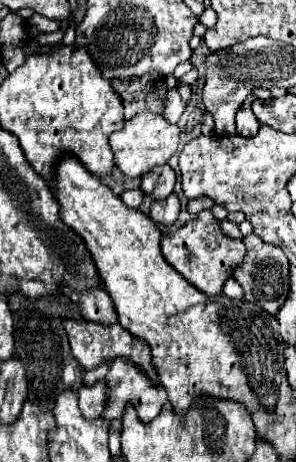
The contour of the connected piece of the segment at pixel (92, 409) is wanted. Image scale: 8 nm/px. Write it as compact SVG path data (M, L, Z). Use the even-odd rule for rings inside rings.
M98 381L92 387L82 387L78 391L78 403L80 409L84 413L84 417L92 419L92 417L100 417L104 413L104 405L108 405L108 383L106 381Z

